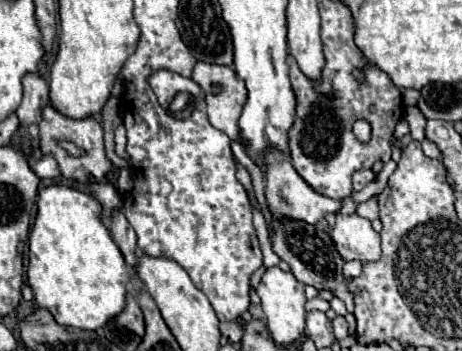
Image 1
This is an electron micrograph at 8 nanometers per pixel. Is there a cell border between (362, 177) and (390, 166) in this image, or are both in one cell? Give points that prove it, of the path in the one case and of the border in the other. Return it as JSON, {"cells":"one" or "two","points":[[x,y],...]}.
{"cells":"two","points":[[353,191],[361,191],[368,183],[375,180],[375,175]]}

